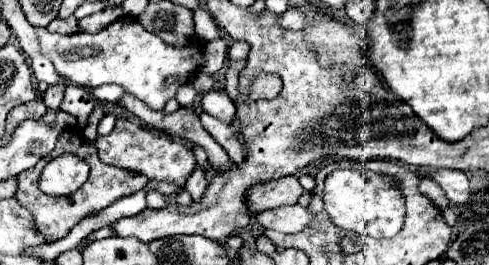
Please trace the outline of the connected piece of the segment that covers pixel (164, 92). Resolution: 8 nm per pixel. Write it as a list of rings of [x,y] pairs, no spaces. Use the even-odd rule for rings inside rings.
[[[129,16],[115,20],[97,34],[75,32],[61,36],[51,34],[45,28],[37,28],[37,36],[41,40],[41,52],[45,52],[45,56],[53,62],[59,76],[85,88],[97,88],[109,82],[119,84],[129,94],[145,102],[151,110],[163,110],[165,104],[175,98],[177,88],[185,86],[199,70],[203,58],[203,50],[197,42],[187,46],[165,44],[161,38],[141,28],[141,24]],[[169,76],[175,76],[177,82],[165,86],[165,78]]]

